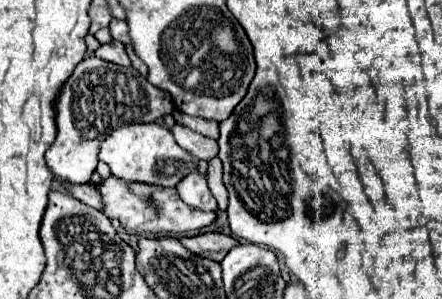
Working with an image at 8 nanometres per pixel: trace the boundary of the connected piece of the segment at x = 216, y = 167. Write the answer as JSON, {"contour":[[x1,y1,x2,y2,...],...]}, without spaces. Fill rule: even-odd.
{"contour":[[212,158,208,162,208,186,214,194,214,198,218,200,218,208,226,210,228,208,228,192,222,182,222,162,218,158]]}

